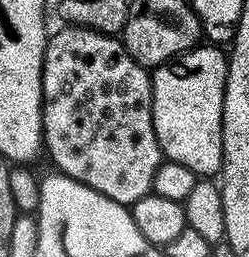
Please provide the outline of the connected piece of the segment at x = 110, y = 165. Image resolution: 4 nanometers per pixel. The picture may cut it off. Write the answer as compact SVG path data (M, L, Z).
M60 27L60 32L52 31L47 38L47 49L43 59L43 73L41 74L41 90L43 91L43 146L45 156L56 164L62 175L73 178L89 190L97 190L105 198L124 206L136 204L141 198L152 195L153 174L157 174L159 165L165 157L157 142L157 134L153 130L153 110L151 109L151 78L148 69L142 68L125 50L122 39L106 36L97 30L88 28Z

